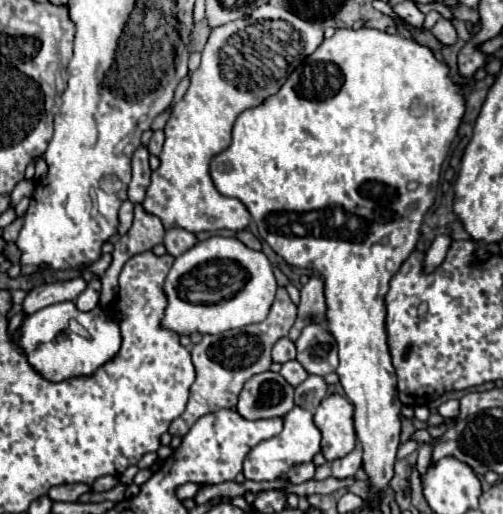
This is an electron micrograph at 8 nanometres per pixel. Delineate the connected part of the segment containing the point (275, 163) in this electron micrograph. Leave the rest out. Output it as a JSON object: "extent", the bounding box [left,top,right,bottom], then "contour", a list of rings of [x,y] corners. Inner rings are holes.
{"extent":[210,27,466,493],"contour":[[[362,27],[358,31],[336,29],[336,33],[330,39],[324,39],[324,43],[310,57],[306,57],[306,61],[288,77],[288,81],[282,85],[282,89],[274,97],[268,97],[262,105],[240,113],[234,123],[234,129],[232,129],[232,145],[212,159],[210,175],[212,175],[216,189],[222,195],[236,197],[248,207],[252,221],[256,223],[262,239],[284,261],[288,261],[290,265],[300,267],[300,269],[312,269],[324,277],[326,305],[328,305],[326,325],[328,325],[328,331],[338,341],[340,365],[338,365],[336,373],[338,373],[340,383],[346,391],[346,397],[354,403],[354,427],[356,427],[358,441],[362,443],[362,449],[364,449],[364,471],[366,471],[374,491],[378,493],[386,487],[386,483],[390,481],[390,477],[394,473],[396,449],[398,449],[398,441],[400,441],[400,407],[402,407],[402,403],[398,401],[396,373],[394,373],[394,365],[390,361],[390,351],[388,351],[388,341],[386,341],[386,301],[384,301],[384,297],[390,289],[390,279],[398,273],[402,263],[416,249],[416,243],[420,239],[422,221],[424,221],[428,209],[434,205],[442,163],[450,151],[452,141],[458,135],[458,127],[460,127],[462,117],[466,113],[466,95],[464,95],[464,85],[458,85],[452,81],[450,67],[444,61],[438,61],[436,55],[426,45],[420,45],[418,41],[406,39],[402,35],[390,35],[386,31],[378,31],[378,29],[368,31],[368,29],[370,27]],[[410,181],[416,181],[418,189],[410,191],[408,189]]]}

